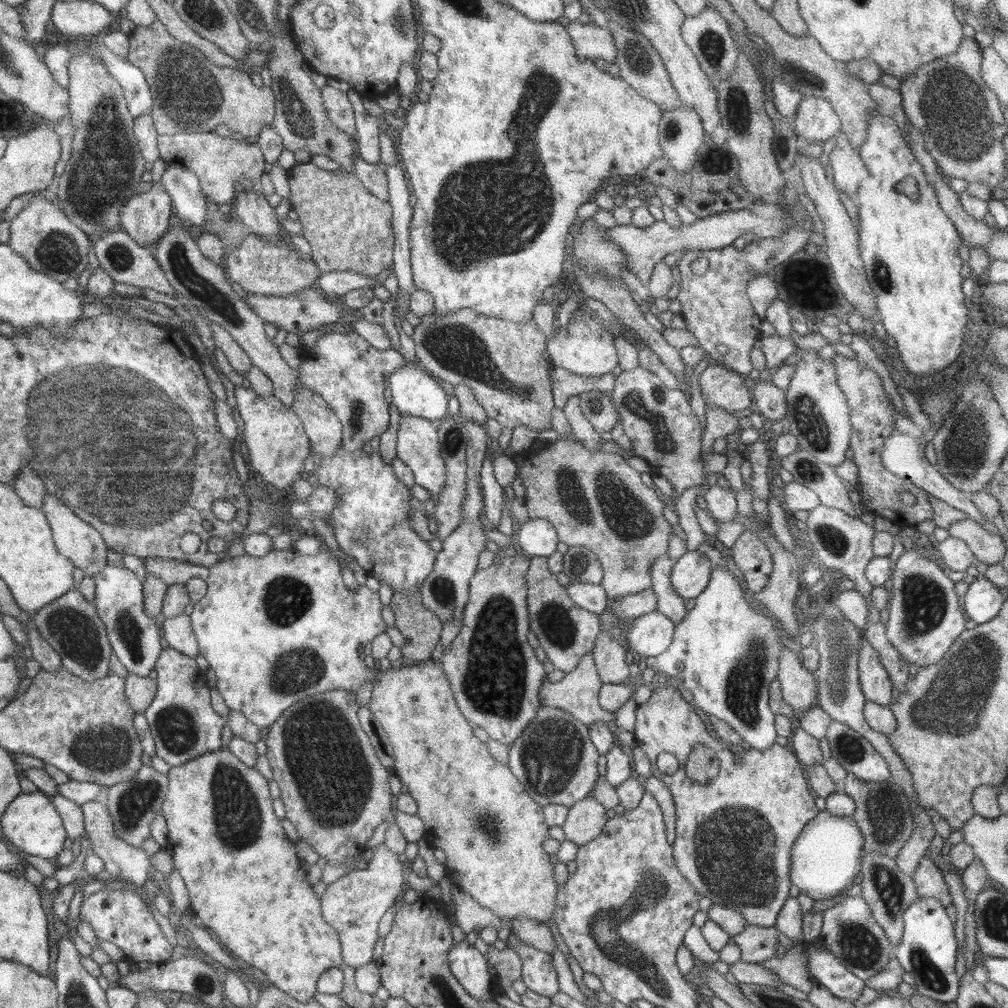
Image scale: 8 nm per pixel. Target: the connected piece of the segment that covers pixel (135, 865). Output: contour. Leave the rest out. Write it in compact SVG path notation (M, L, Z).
M88 801L81 806L83 812L83 823L85 832L88 834L91 842L90 852L96 853L105 864L107 870L112 876L120 880L128 880L138 886L144 886L148 880L148 873L153 872L150 857L145 850L138 850L135 846L124 842L118 838L115 833L112 815L103 803L98 801Z

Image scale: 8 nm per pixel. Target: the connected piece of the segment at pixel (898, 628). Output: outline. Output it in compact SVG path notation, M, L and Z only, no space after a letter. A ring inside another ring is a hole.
M913 547L898 558L888 585L892 595L885 635L908 665L938 664L960 633L966 630L968 618L960 608L954 584L936 562L918 554Z

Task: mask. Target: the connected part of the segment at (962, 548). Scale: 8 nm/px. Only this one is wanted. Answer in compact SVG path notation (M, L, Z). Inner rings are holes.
M947 537L941 542L931 542L932 547L943 560L946 568L954 572L963 572L971 565L977 563L969 546L959 538Z

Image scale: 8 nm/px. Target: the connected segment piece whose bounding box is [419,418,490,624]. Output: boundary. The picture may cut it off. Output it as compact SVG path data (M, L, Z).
M457 418L469 435L469 444L466 448L467 480L466 500L461 510L463 519L443 541L442 550L436 554L436 568L424 579L419 588L423 605L429 608L444 624L447 620L458 618L462 620L463 610L469 599L469 584L478 566L478 556L486 548L487 536L483 531L480 514L485 514L484 498L480 484L480 468L485 460L490 439L486 434L485 426L476 424L472 420Z

